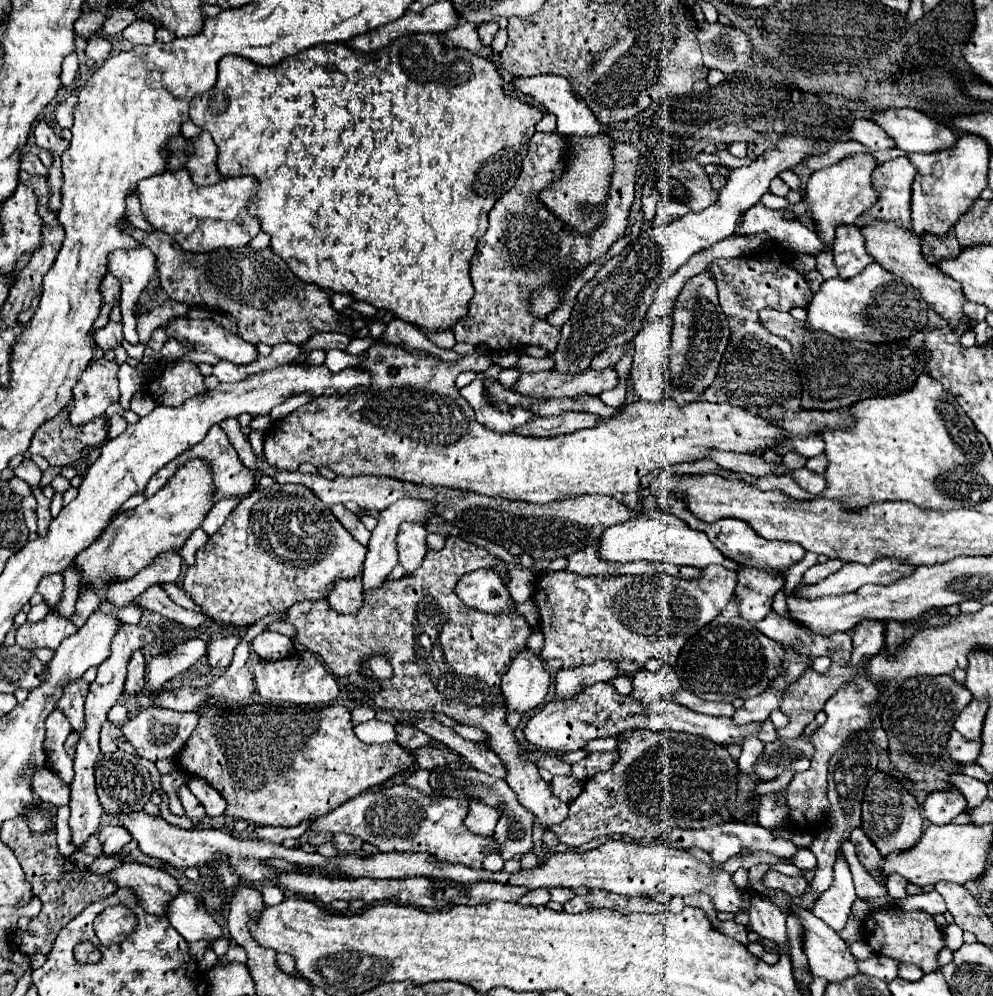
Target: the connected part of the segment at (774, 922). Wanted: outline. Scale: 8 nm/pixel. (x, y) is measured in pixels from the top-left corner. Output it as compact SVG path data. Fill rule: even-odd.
M757 896L757 900L753 900L753 908L749 910L749 916L751 916L751 930L755 930L761 938L769 938L777 942L779 954L789 952L785 914L773 902L769 902L763 896Z

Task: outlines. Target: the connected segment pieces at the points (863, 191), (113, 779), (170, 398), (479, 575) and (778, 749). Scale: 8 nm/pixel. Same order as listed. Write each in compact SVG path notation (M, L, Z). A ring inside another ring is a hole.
M851 154L851 156L845 156L843 160L839 160L837 164L811 174L811 178L807 182L807 200L805 202L790 205L784 198L770 192L764 194L761 201L771 209L791 208L795 212L795 218L809 212L809 216L819 226L817 234L821 236L821 240L825 244L831 246L837 226L855 224L857 218L877 202L877 188L873 188L875 166L877 166L877 162L871 154Z
M131 754L99 756L95 764L95 778L97 778L97 796L103 806L103 812L111 816L127 816L127 814L143 810L143 806L149 802L153 792L149 770L143 768L137 762L137 758L133 758Z
M181 362L169 366L159 378L145 384L145 390L155 398L157 404L181 406L187 398L205 392L203 376L193 362Z
M479 568L465 574L457 582L455 590L465 606L485 614L507 614L515 606L503 576L491 568Z
M809 724L797 738L779 736L775 742L765 744L763 754L755 762L757 776L761 780L775 780L779 774L787 770L791 770L793 774L801 774L809 770L813 758L811 736L815 730L817 726Z

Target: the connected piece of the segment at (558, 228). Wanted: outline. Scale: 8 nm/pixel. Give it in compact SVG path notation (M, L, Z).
M535 132L535 136L531 138L521 174L515 186L495 202L489 228L479 240L475 256L471 260L471 280L475 286L475 296L469 302L467 316L457 320L457 324L453 324L451 328L457 342L485 346L491 352L509 352L529 344L537 344L553 352L561 340L561 328L551 326L545 318L537 318L531 314L533 292L557 284L559 278L561 286L567 288L569 282L579 278L591 262L605 256L615 240L625 236L625 230L629 226L629 210L633 204L635 170L641 158L639 150L619 140L611 142L613 176L609 182L611 186L607 192L607 200L603 204L605 218L587 236L565 224L539 200L539 194L565 174L567 156L569 140L557 132Z

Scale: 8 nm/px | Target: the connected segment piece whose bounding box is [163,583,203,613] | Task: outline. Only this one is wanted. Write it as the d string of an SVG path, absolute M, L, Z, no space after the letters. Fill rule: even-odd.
M164 583L163 589L167 592L168 596L175 602L177 605L182 606L186 609L193 610L197 613L203 613L200 606L195 604L191 598L186 594L184 590L179 588L174 583Z

